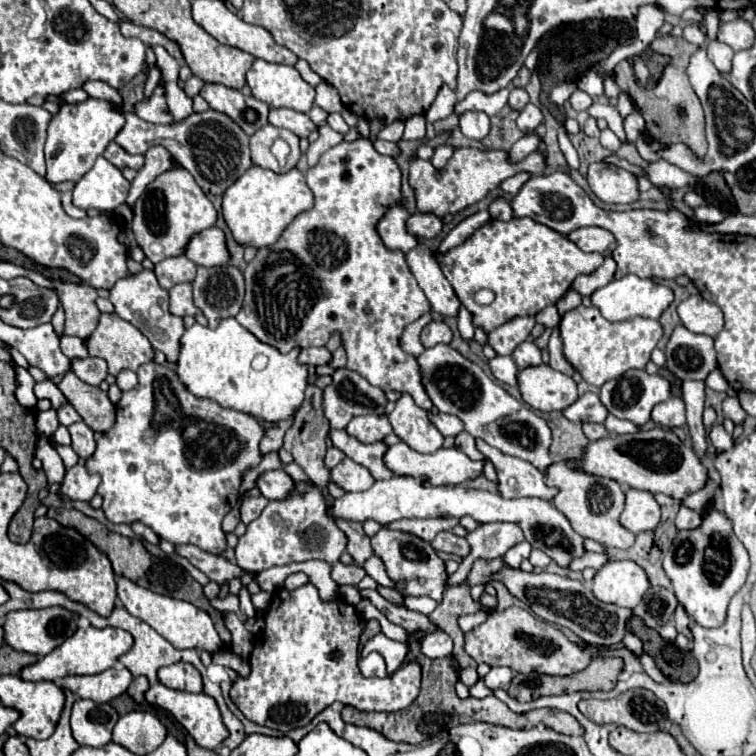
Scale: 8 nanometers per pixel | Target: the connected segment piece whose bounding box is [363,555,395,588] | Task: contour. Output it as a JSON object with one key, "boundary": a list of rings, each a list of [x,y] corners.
{"boundary":[[[371,555],[371,557],[363,563],[363,569],[365,569],[367,575],[371,575],[379,585],[391,588],[395,586],[395,582],[387,577],[387,573],[385,573],[385,565],[381,563],[381,559],[379,559],[377,555]]]}

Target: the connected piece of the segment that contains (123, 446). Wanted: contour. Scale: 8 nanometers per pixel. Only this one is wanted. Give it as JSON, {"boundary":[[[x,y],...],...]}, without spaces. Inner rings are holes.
{"boundary":[[[155,361],[143,363],[137,369],[139,375],[139,383],[135,389],[129,389],[121,395],[119,403],[117,403],[117,423],[97,441],[97,451],[87,459],[87,469],[91,473],[99,473],[101,475],[101,485],[97,489],[97,493],[103,497],[103,511],[107,515],[109,521],[113,523],[131,523],[131,521],[143,521],[145,525],[149,525],[161,539],[171,541],[173,545],[181,545],[181,543],[193,543],[199,549],[213,553],[213,555],[221,555],[227,549],[227,541],[225,541],[225,533],[221,529],[221,521],[223,517],[233,509],[233,505],[237,503],[239,497],[239,485],[241,485],[241,475],[243,471],[259,465],[261,461],[261,453],[259,453],[259,441],[265,433],[265,429],[257,423],[255,417],[241,413],[241,411],[233,411],[233,409],[223,409],[217,401],[213,399],[199,399],[193,393],[187,391],[187,387],[177,379],[177,373],[167,367],[167,365],[159,365]]]}

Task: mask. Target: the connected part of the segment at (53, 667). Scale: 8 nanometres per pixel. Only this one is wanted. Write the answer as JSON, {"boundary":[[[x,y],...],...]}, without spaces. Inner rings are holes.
{"boundary":[[[105,627],[105,629],[79,629],[73,637],[69,637],[63,645],[59,645],[49,655],[41,657],[35,665],[29,665],[21,671],[25,681],[57,681],[65,675],[97,675],[105,669],[111,669],[115,661],[133,647],[133,635],[119,627]]]}

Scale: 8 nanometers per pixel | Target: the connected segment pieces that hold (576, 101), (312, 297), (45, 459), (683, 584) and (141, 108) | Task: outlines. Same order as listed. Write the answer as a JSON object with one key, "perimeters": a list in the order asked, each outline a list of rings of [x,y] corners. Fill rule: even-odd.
{"perimeters":[[[[575,89],[573,95],[571,95],[571,99],[569,99],[569,103],[571,103],[573,109],[589,109],[589,105],[591,105],[593,101],[591,101],[591,97],[589,97],[585,91]]],[[[369,139],[339,143],[325,151],[315,167],[309,167],[307,185],[315,195],[315,205],[309,211],[299,213],[283,231],[281,239],[271,247],[261,247],[247,265],[245,301],[237,313],[237,321],[259,341],[277,347],[281,353],[287,353],[297,345],[323,347],[329,335],[339,331],[347,351],[347,369],[357,371],[383,391],[409,393],[419,407],[431,409],[433,403],[421,385],[417,359],[399,347],[403,329],[423,313],[429,313],[431,305],[411,275],[405,253],[389,251],[377,235],[377,223],[401,197],[401,171],[397,163],[393,157],[377,153]]],[[[39,437],[35,454],[42,463],[42,469],[47,477],[48,484],[60,484],[63,475],[65,475],[65,467],[63,467],[63,461],[61,461],[59,453],[51,447],[48,438]]],[[[709,509],[703,513],[701,527],[677,533],[665,555],[663,569],[671,579],[677,601],[687,609],[689,617],[701,627],[721,627],[725,623],[729,599],[745,585],[749,555],[733,533],[731,519],[717,509]]],[[[161,83],[155,87],[155,91],[151,93],[151,97],[147,97],[147,99],[143,99],[141,103],[133,105],[133,111],[135,111],[141,119],[145,119],[145,121],[149,121],[149,123],[173,125],[173,115],[171,115],[169,109],[167,109],[165,89],[163,89]]]]}

